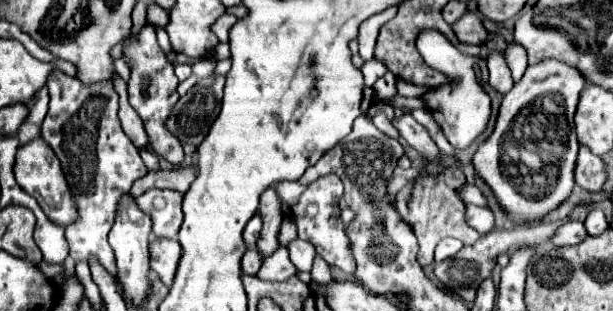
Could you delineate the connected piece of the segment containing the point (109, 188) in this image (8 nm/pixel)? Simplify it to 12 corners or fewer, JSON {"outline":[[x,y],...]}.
{"outline":[[53,72],[41,136],[79,208],[75,260],[111,274],[107,234],[147,168],[113,82]]}

